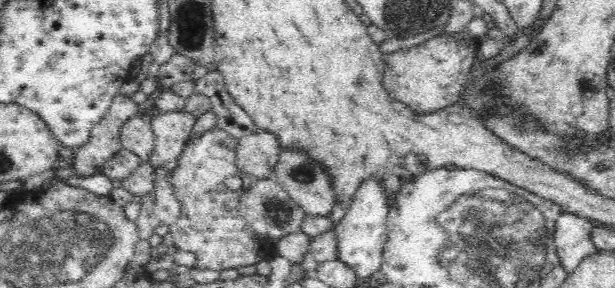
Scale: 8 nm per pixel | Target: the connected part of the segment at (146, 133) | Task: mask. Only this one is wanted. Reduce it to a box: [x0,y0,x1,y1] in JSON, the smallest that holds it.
[121,116,155,160]

